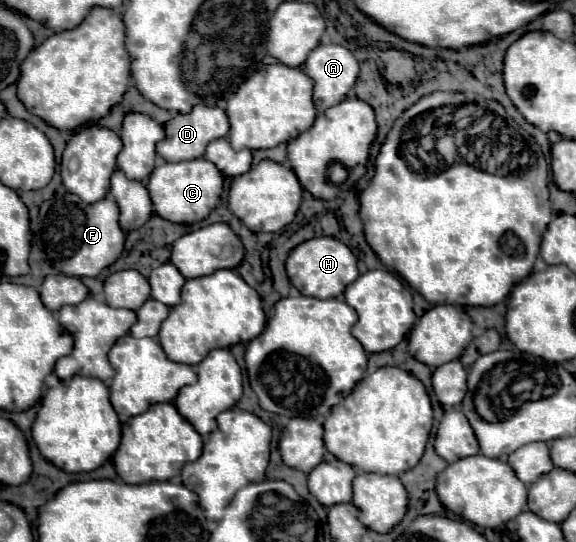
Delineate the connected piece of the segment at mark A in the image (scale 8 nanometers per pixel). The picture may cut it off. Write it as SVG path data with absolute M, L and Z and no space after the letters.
M320 44L304 62L306 74L314 80L314 104L318 112L340 104L354 86L360 66L354 54L340 44Z

